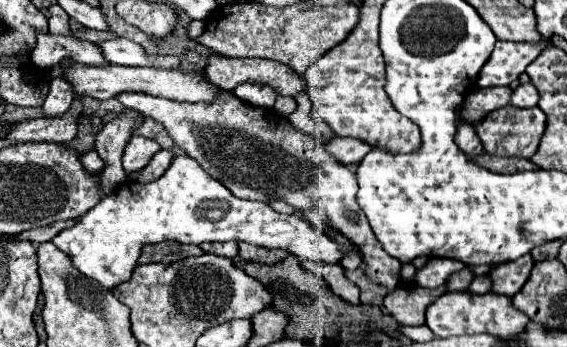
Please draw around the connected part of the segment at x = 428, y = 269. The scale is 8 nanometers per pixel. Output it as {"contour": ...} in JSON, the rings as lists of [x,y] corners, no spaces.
{"contour":[[[429,258],[429,262],[415,272],[413,282],[417,286],[425,286],[425,288],[439,288],[439,286],[445,286],[447,278],[453,272],[459,272],[461,268],[465,268],[465,266],[451,258]]]}

